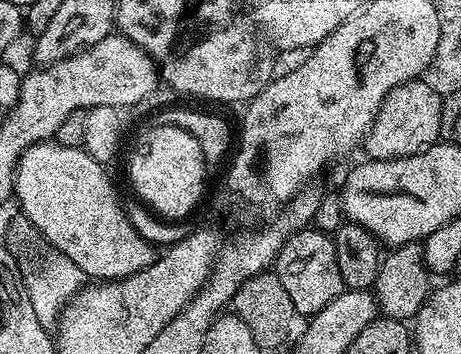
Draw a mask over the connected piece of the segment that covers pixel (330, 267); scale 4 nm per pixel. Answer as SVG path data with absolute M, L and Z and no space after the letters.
M309 226L293 232L276 256L274 271L294 302L294 310L305 318L317 316L338 294L345 292L342 273L338 270L336 241L329 233Z

